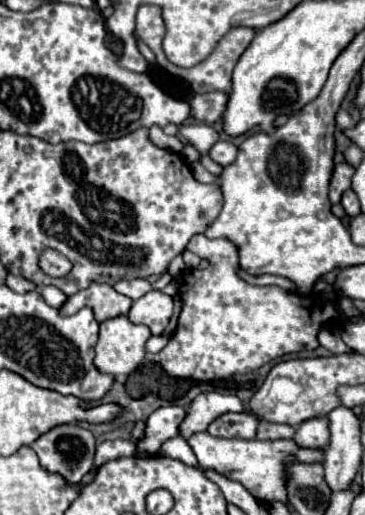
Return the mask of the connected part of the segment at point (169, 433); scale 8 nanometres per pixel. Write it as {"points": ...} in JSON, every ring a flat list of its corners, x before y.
{"points":[[170,405,170,407,156,409,146,421,146,437,136,443,138,449,156,455,164,441,180,435,180,423,184,417,186,417,184,407]]}

